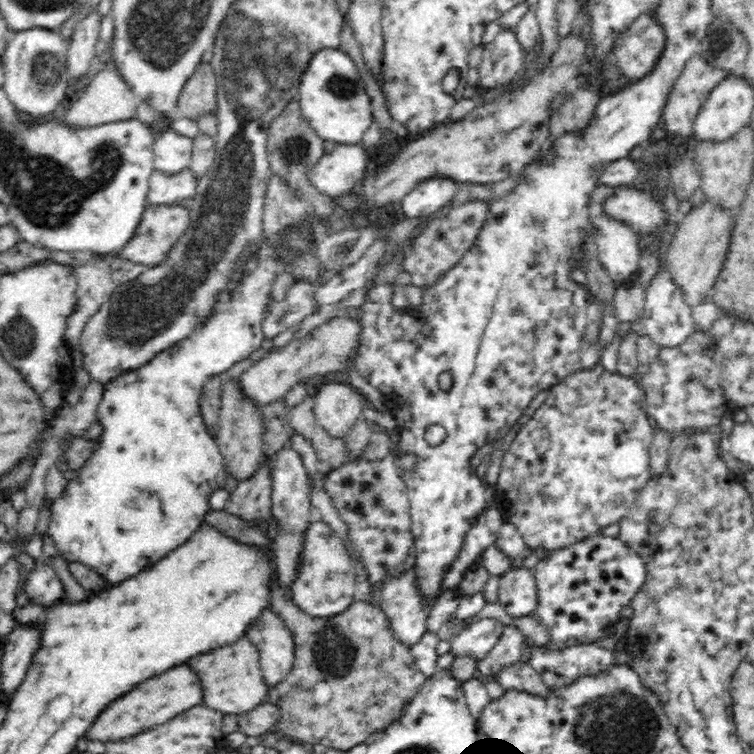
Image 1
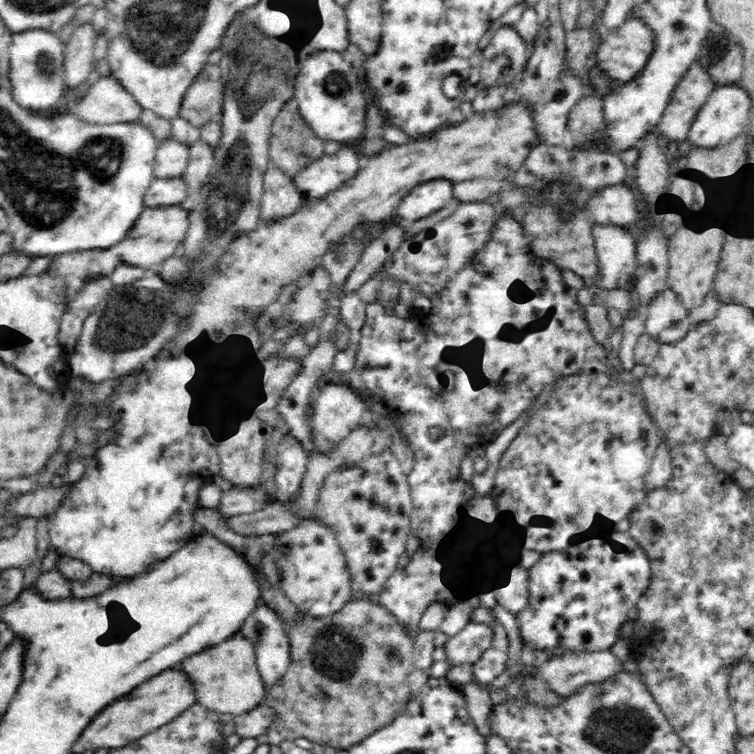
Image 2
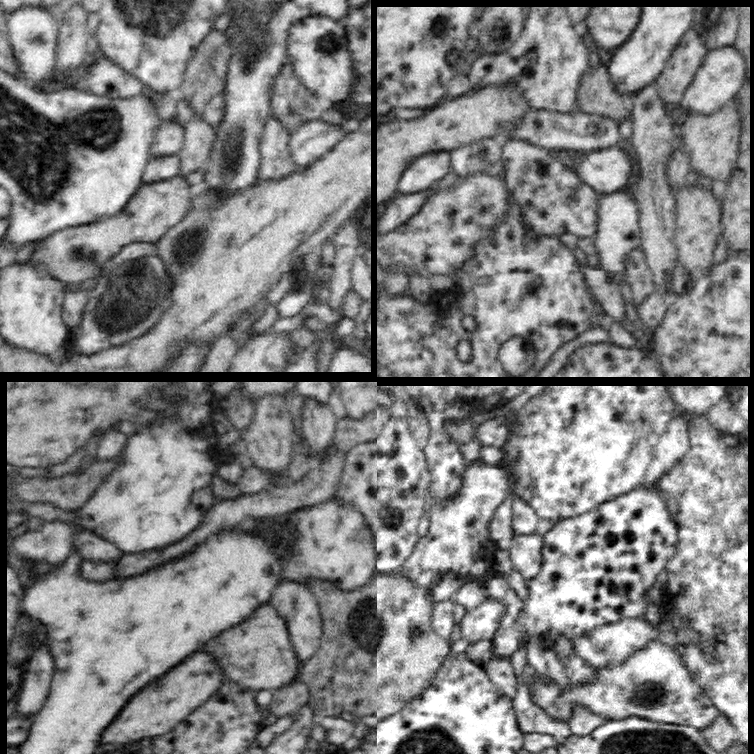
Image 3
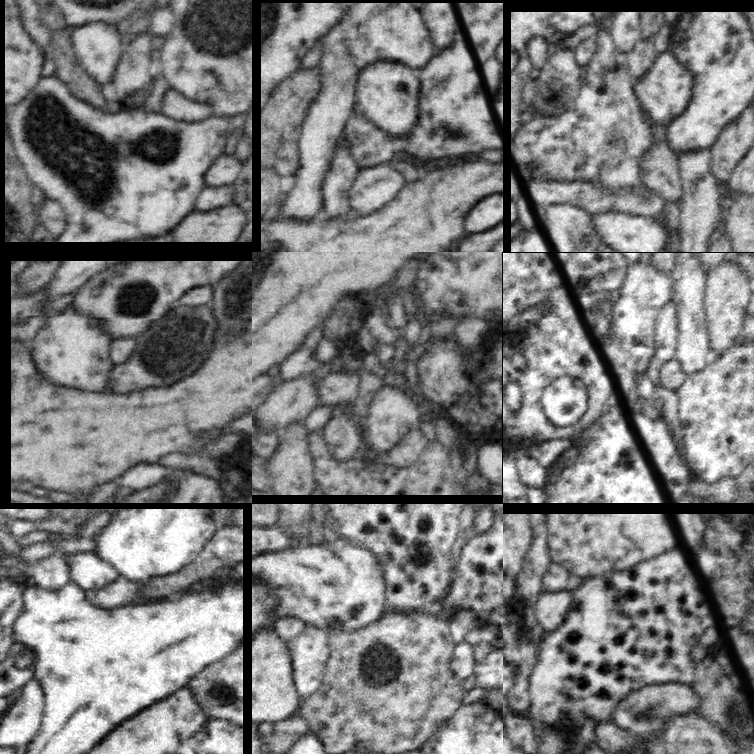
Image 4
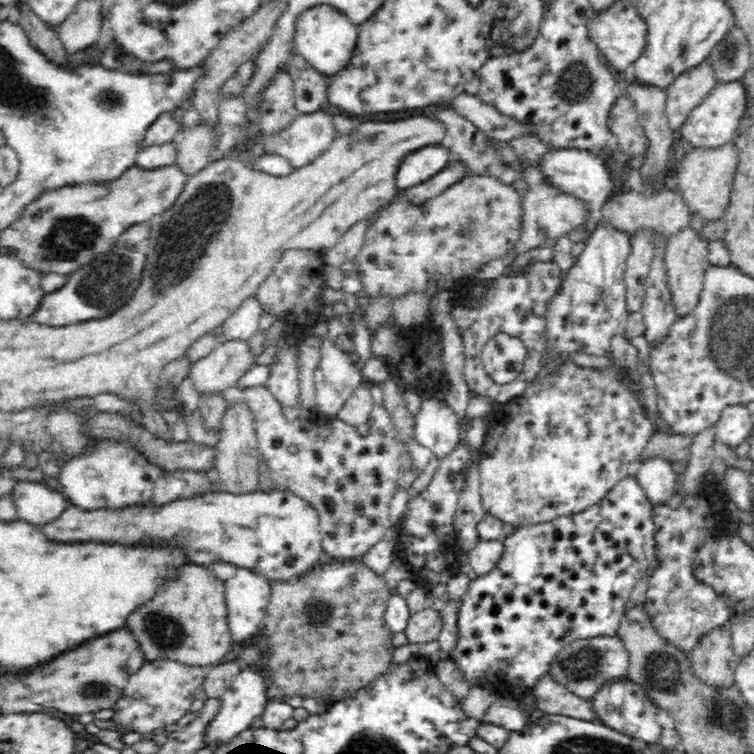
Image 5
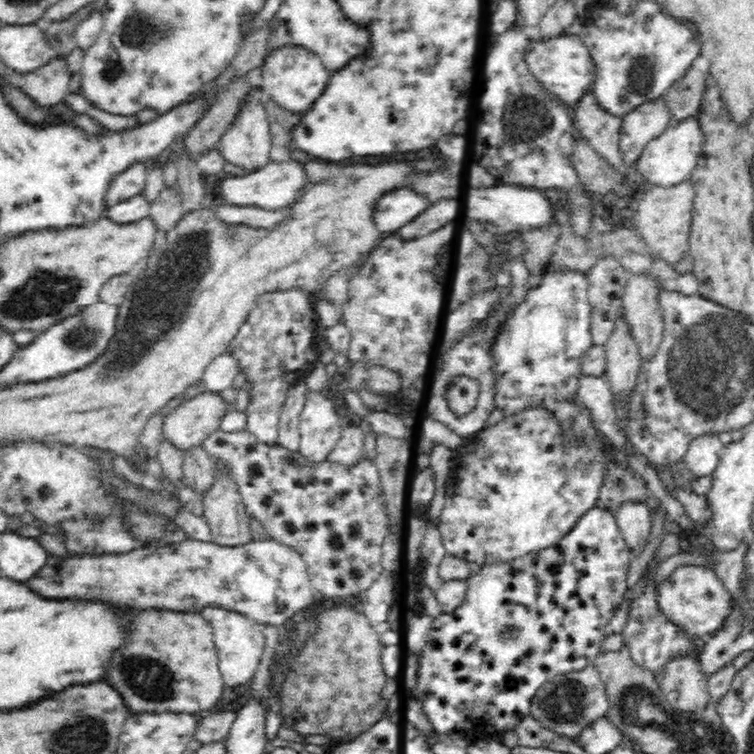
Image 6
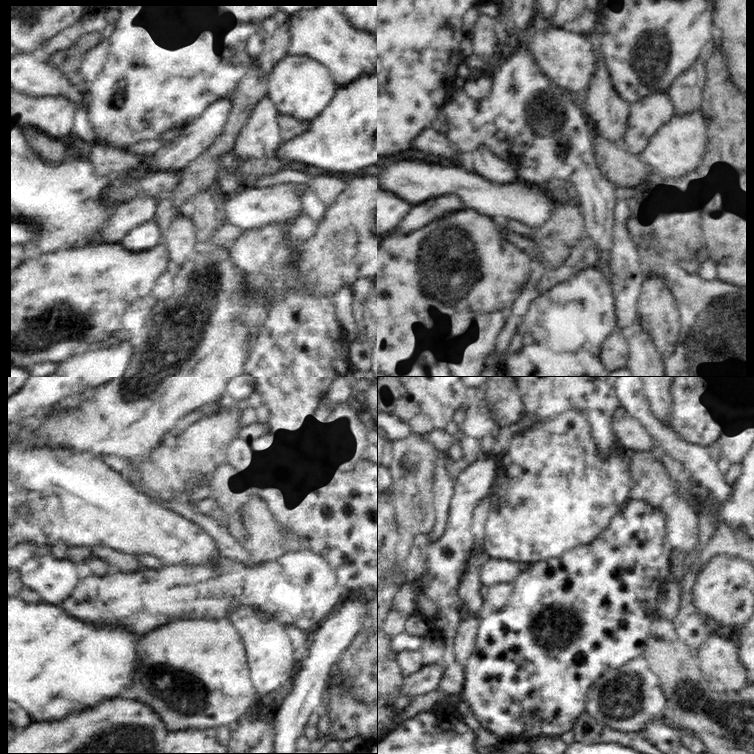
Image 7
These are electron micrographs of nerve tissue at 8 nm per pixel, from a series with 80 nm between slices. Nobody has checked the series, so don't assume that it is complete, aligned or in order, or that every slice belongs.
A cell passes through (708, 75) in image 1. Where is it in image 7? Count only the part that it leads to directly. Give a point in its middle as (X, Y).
(647, 116)

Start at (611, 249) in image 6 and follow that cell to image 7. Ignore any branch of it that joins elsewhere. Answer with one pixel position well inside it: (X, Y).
(583, 256)

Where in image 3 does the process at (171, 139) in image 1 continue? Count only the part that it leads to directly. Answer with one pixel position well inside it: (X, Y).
(169, 140)

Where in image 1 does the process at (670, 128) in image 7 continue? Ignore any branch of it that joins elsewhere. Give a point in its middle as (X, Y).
(729, 108)

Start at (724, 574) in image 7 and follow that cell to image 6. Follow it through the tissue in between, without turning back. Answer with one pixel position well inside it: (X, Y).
(692, 597)

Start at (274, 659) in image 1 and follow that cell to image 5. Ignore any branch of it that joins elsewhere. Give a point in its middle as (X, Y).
(248, 595)

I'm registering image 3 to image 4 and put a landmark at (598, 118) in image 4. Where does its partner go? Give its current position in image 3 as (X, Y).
(544, 52)

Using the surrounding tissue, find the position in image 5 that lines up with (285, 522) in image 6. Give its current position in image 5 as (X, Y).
(298, 478)

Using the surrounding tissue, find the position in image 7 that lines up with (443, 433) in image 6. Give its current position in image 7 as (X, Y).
(486, 431)

